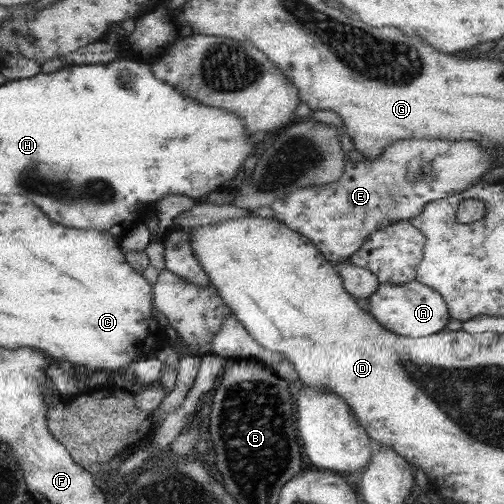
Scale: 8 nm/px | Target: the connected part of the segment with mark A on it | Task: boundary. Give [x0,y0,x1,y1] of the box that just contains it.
[367,279,449,338]

